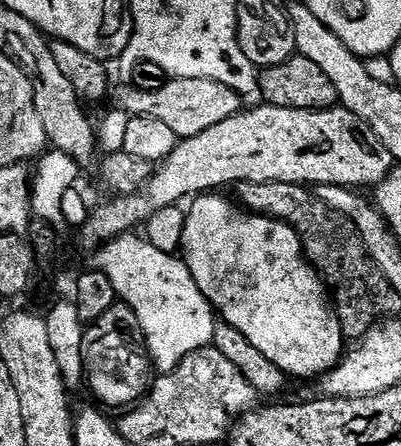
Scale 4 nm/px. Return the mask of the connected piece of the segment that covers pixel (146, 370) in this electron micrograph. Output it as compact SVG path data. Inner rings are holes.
M114 306L103 318L95 322L97 332L101 337L90 343L85 349L85 380L87 388L94 392L105 404L113 408L128 409L136 405L150 391L155 369L146 355L147 348L142 337L133 332L109 332L109 328L138 327L136 316L132 311L121 306Z

